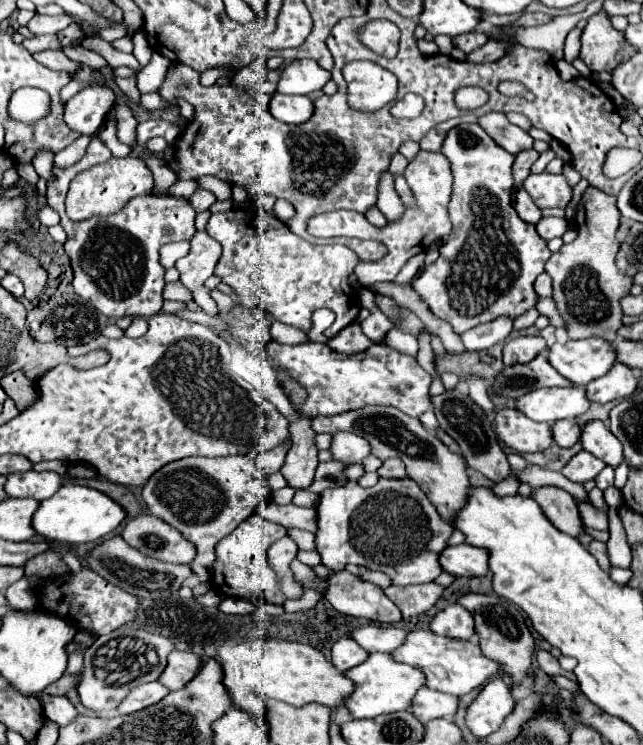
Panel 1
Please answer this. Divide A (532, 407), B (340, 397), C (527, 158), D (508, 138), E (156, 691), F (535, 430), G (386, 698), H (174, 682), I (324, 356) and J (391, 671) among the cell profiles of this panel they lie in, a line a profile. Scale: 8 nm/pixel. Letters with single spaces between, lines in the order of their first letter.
A
B I
C
D
E
F
G J
H

